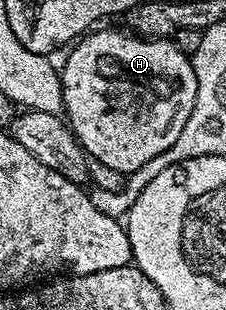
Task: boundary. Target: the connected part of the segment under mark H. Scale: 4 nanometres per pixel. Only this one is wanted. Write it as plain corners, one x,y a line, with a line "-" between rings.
98,30
82,35
68,49
72,50
67,54
67,63
61,66
65,121
94,161
128,176
143,164
149,164
153,156
161,156
181,136
181,128
185,128
185,120
189,120
197,100
197,76
189,55
174,41
141,38
119,30

